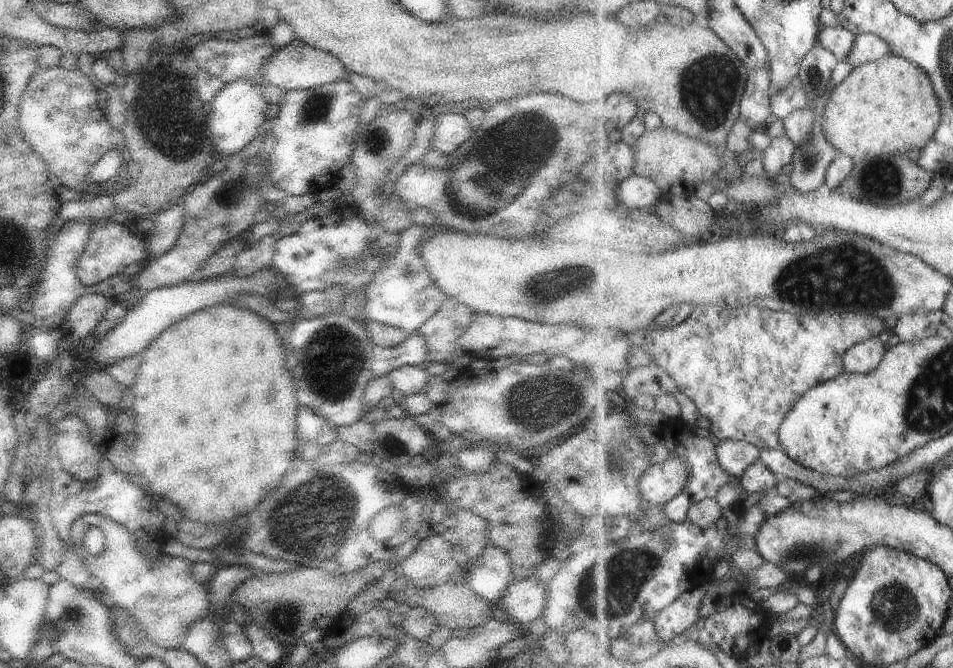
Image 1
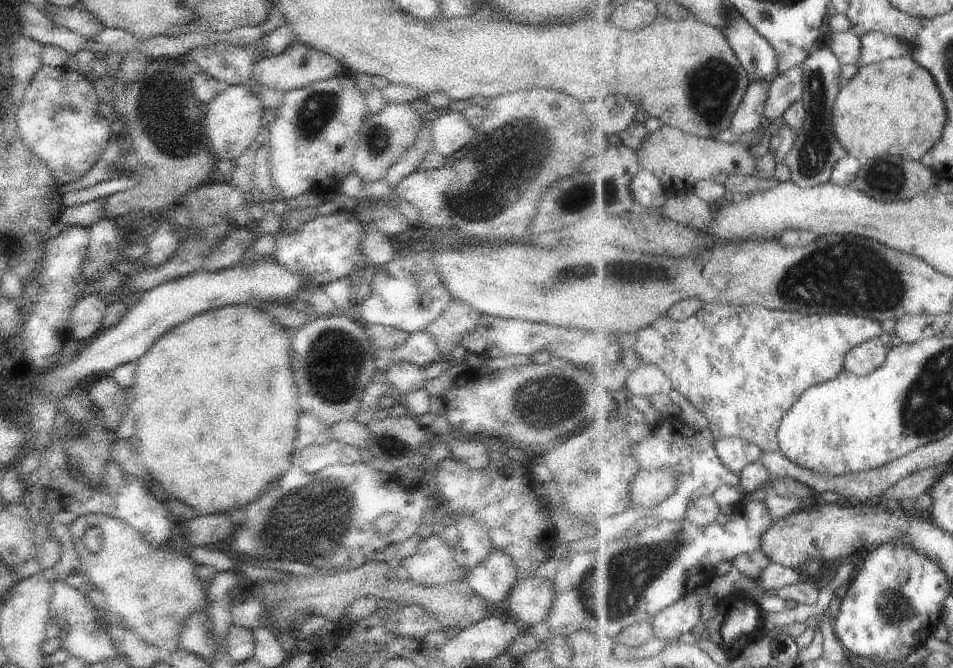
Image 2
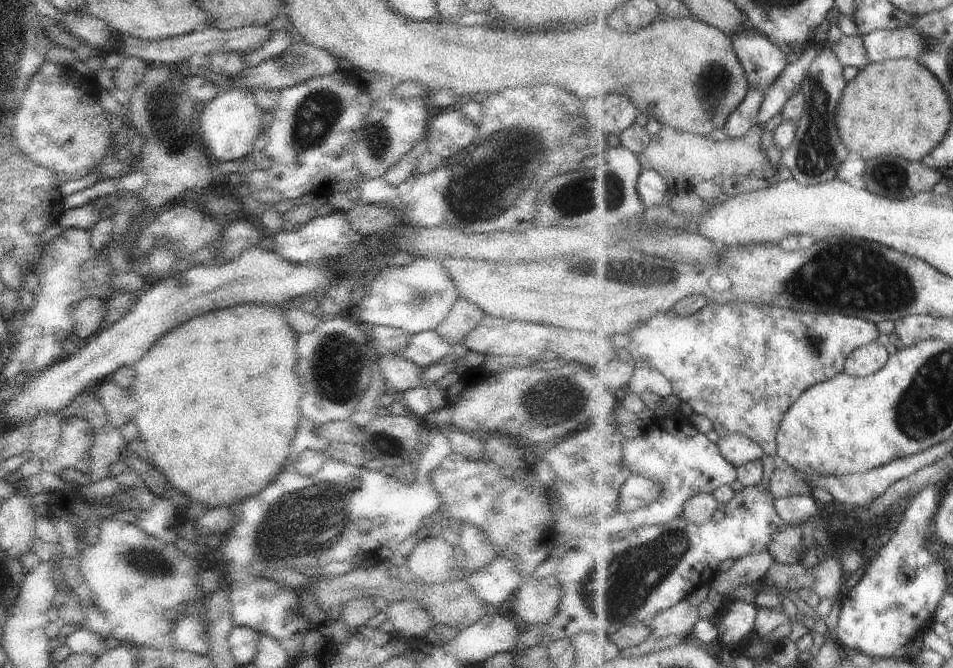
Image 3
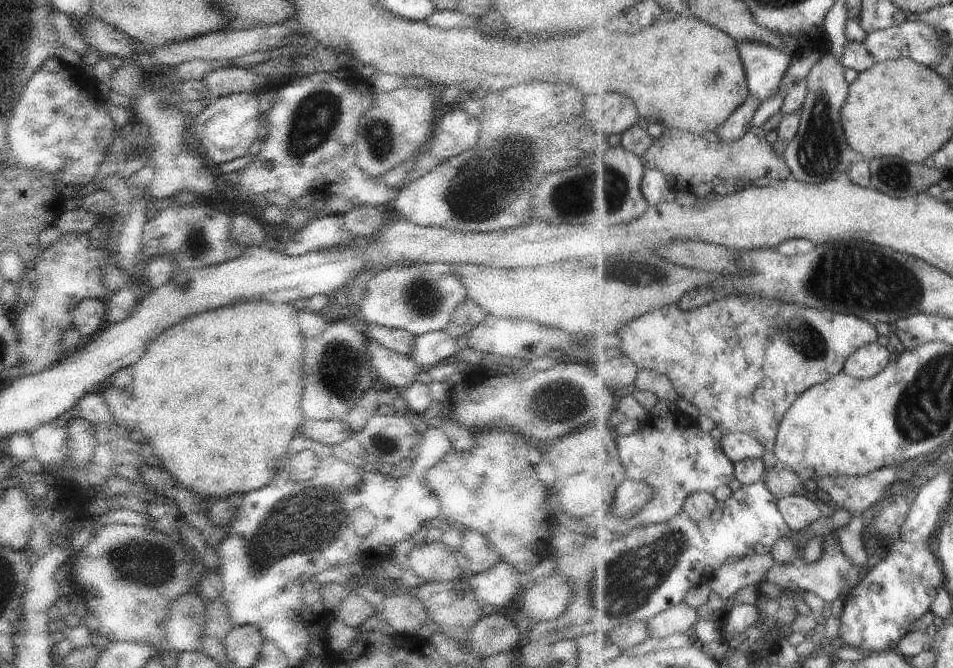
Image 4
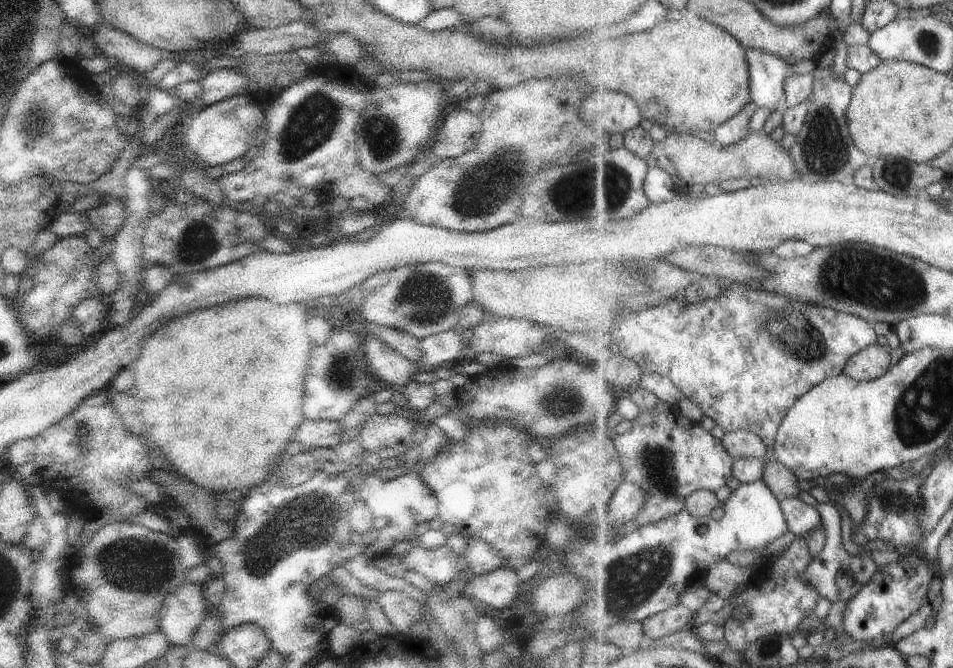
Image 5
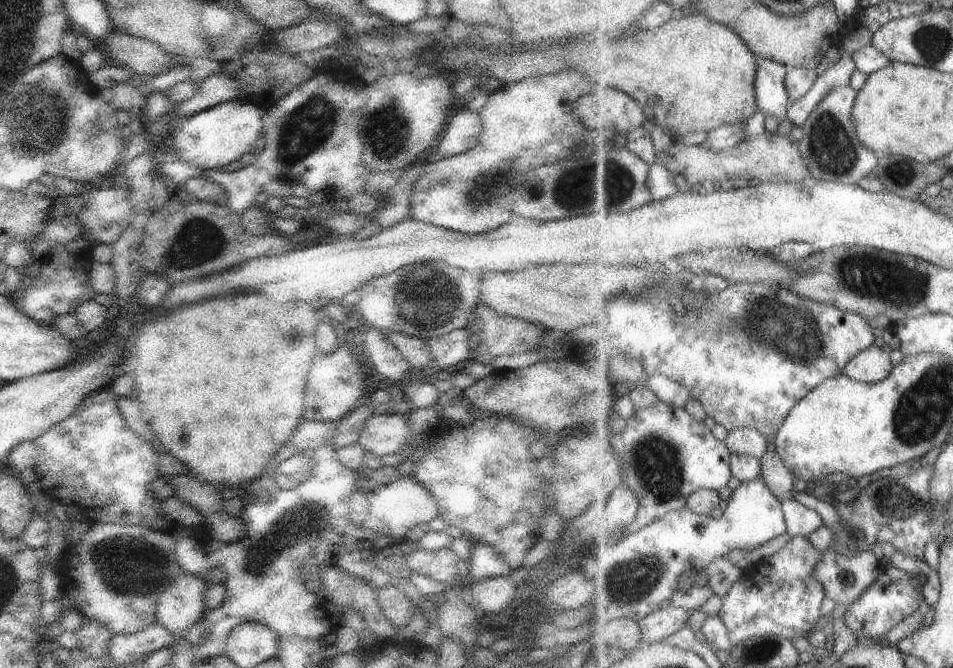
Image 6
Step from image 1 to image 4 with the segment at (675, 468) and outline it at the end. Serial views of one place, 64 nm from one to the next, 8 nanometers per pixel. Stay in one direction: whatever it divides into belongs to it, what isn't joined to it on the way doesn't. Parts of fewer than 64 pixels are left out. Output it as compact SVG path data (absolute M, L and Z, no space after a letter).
M627 479L621 483L616 492L616 500L612 506L612 516L630 517L637 514L650 500L656 496L656 488L648 482Z

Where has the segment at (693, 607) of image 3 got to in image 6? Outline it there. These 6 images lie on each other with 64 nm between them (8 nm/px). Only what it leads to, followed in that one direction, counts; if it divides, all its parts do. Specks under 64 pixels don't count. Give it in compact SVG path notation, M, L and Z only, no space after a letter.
M673 605L652 612L651 616L639 621L642 630L642 646L646 646L647 642L659 643L659 640L686 627L689 616L691 613L688 610Z

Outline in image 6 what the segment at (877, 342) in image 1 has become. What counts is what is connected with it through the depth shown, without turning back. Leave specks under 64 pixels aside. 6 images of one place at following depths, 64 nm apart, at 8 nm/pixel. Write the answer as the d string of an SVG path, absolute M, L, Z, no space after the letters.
M873 345L854 356L844 368L844 374L852 379L873 384L886 379L894 370L891 354Z

